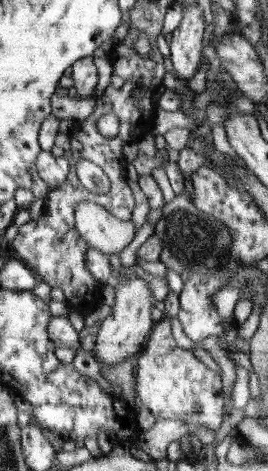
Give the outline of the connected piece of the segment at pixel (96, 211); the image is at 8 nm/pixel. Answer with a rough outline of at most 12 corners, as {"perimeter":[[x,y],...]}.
{"perimeter":[[96,202],[75,214],[83,240],[120,255],[138,232],[133,220],[113,222]]}

